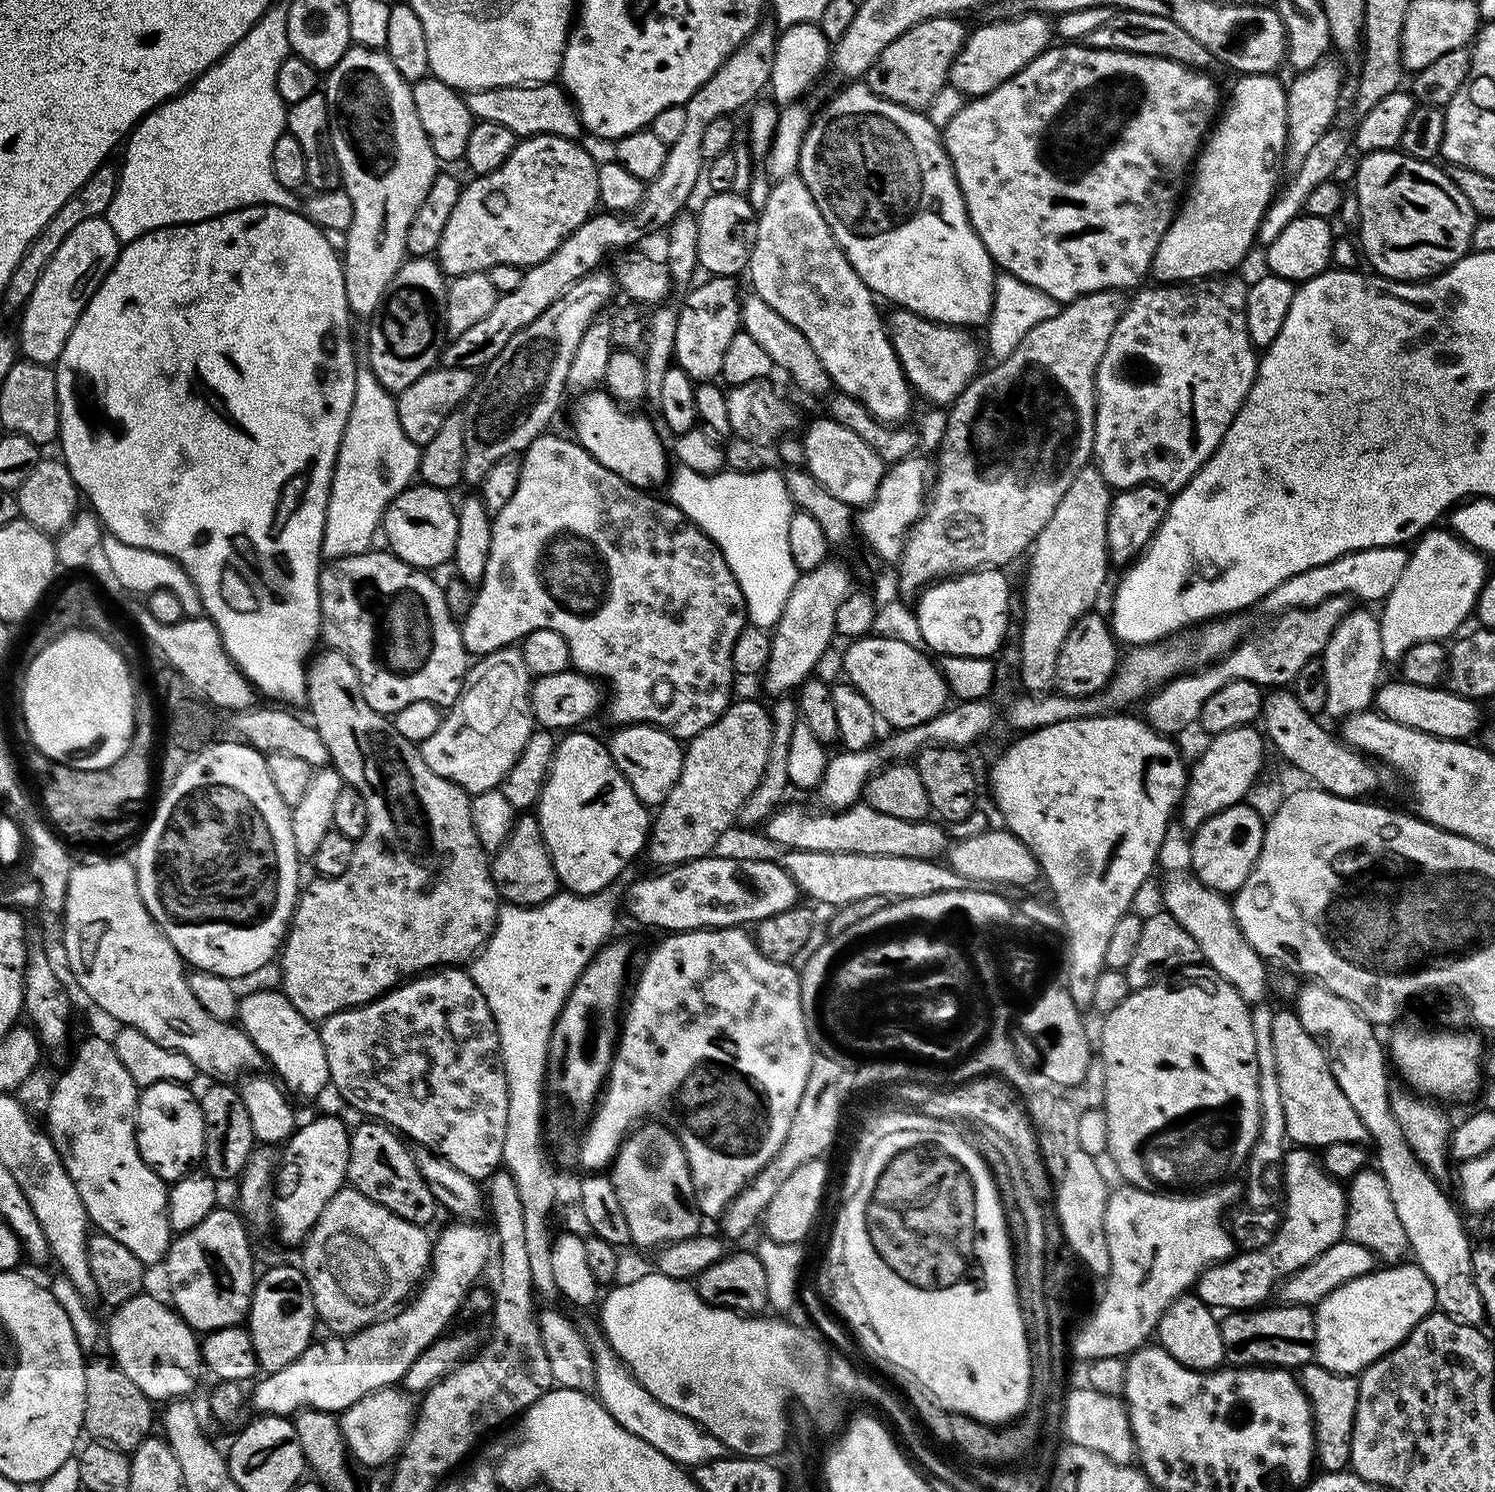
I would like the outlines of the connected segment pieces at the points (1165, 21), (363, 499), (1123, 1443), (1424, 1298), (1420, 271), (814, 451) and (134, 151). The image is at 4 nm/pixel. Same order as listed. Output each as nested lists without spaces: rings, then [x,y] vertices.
[[[1113,11],[1113,14],[1103,26],[1098,26],[1086,38],[1087,47],[1098,50],[1114,50],[1129,52],[1143,56],[1161,56],[1167,60],[1176,60],[1187,68],[1207,69],[1208,63],[1213,63],[1214,57],[1202,42],[1190,38],[1182,26],[1170,22],[1170,18],[1161,18],[1159,14],[1138,14],[1137,12]]]
[[[359,363],[354,402],[332,472],[321,555],[333,560],[369,551],[372,536],[375,532],[377,535],[389,502],[411,485],[419,463],[419,445],[410,442],[403,433],[395,397],[378,382],[367,363]]]
[[[1089,1386],[1074,1389],[1064,1400],[1064,1432],[1067,1443],[1086,1446],[1115,1464],[1131,1465],[1136,1456],[1128,1408],[1119,1395],[1100,1393]]]
[[[1398,1262],[1357,1277],[1328,1293],[1315,1305],[1315,1363],[1332,1373],[1359,1375],[1374,1361],[1397,1348],[1414,1326],[1435,1311],[1434,1286],[1414,1262]]]
[[[1399,150],[1370,152],[1359,159],[1354,185],[1360,207],[1358,244],[1363,259],[1372,263],[1371,271],[1375,275],[1384,276],[1387,280],[1423,282],[1437,276],[1439,272],[1445,272],[1451,264],[1456,264],[1468,255],[1478,217],[1466,194],[1454,186],[1443,167],[1435,168],[1437,165],[1433,161],[1415,160]]]
[[[822,416],[807,426],[801,440],[806,450],[805,468],[814,474],[814,478],[821,482],[834,498],[841,499],[853,508],[863,508],[876,497],[886,465],[858,434],[841,423],[834,422],[831,417]]]
[[[273,3],[262,19],[218,63],[210,65],[179,96],[173,96],[172,99],[165,100],[163,104],[158,105],[153,112],[147,112],[140,119],[139,124],[132,129],[126,140],[128,149],[124,152],[124,165],[121,163],[118,168],[120,180],[116,183],[114,202],[110,202],[106,213],[106,219],[110,222],[110,230],[114,230],[114,234],[121,242],[136,240],[139,236],[145,236],[146,233],[159,228],[172,228],[176,224],[197,224],[215,216],[224,216],[227,212],[237,212],[240,208],[253,208],[255,204],[272,204],[275,208],[295,209],[297,207],[295,194],[276,177],[276,168],[272,165],[272,159],[276,156],[276,143],[279,142],[280,135],[283,137],[286,132],[286,105],[284,99],[278,94],[276,83],[278,82],[278,66],[282,66],[282,62],[290,54],[287,21],[287,3]]]

